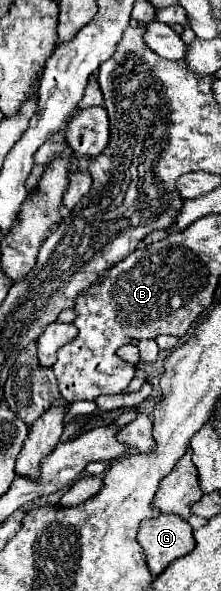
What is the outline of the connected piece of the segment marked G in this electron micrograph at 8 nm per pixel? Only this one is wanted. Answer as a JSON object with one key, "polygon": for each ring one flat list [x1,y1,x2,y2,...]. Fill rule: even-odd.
{"polygon":[[158,515,156,519,146,519,142,521,142,527,138,531,138,541,144,547,146,553,146,563,154,575,160,575,172,559,178,559,194,549,194,539,192,539,192,527,178,515]]}

